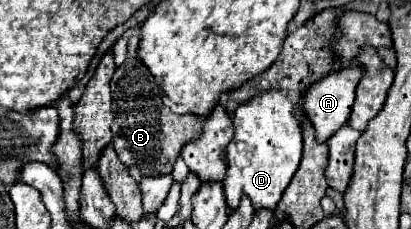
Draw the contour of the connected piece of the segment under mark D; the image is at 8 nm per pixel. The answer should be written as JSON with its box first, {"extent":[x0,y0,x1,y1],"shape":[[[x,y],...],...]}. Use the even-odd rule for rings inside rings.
{"extent":[222,91,302,211],"shape":[[[264,91],[262,95],[256,95],[252,101],[236,109],[234,129],[236,129],[236,135],[228,145],[228,171],[226,171],[226,179],[222,181],[226,205],[230,211],[236,211],[240,205],[240,199],[246,195],[252,201],[256,211],[258,209],[274,211],[284,189],[292,181],[302,157],[302,129],[294,117],[294,103],[288,99],[288,93],[284,91]]]}

